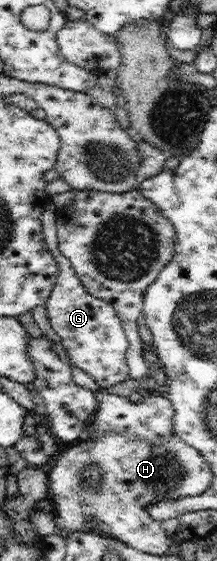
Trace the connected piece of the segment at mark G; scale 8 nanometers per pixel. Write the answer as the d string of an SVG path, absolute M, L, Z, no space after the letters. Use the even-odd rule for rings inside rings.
M50 203L41 215L44 241L58 264L58 279L45 303L47 317L72 363L86 371L101 388L110 387L129 378L125 358L129 341L114 306L99 297L92 297L84 289L70 260L60 253L57 240L57 209L56 205Z

